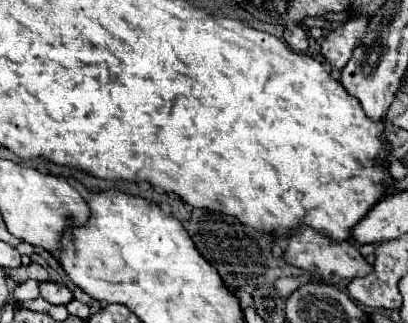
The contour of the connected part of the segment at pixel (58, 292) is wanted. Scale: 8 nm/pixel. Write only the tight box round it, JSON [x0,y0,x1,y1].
[40,281,72,305]

